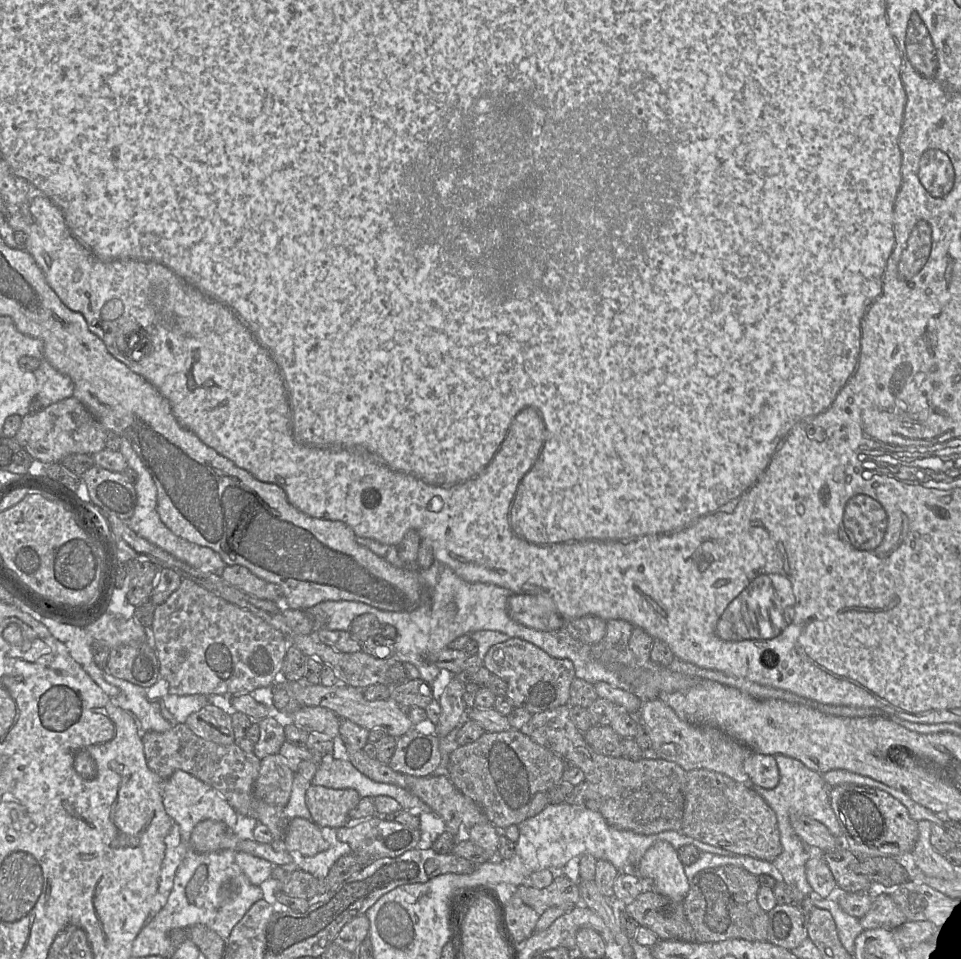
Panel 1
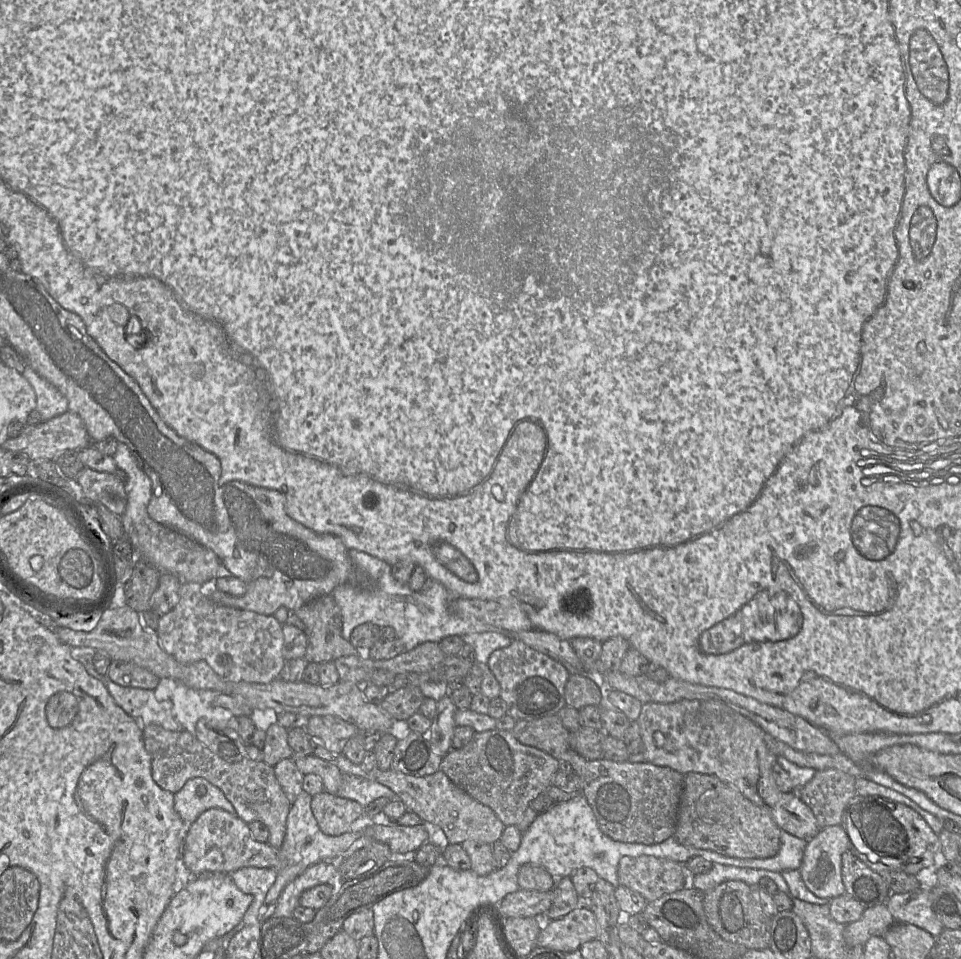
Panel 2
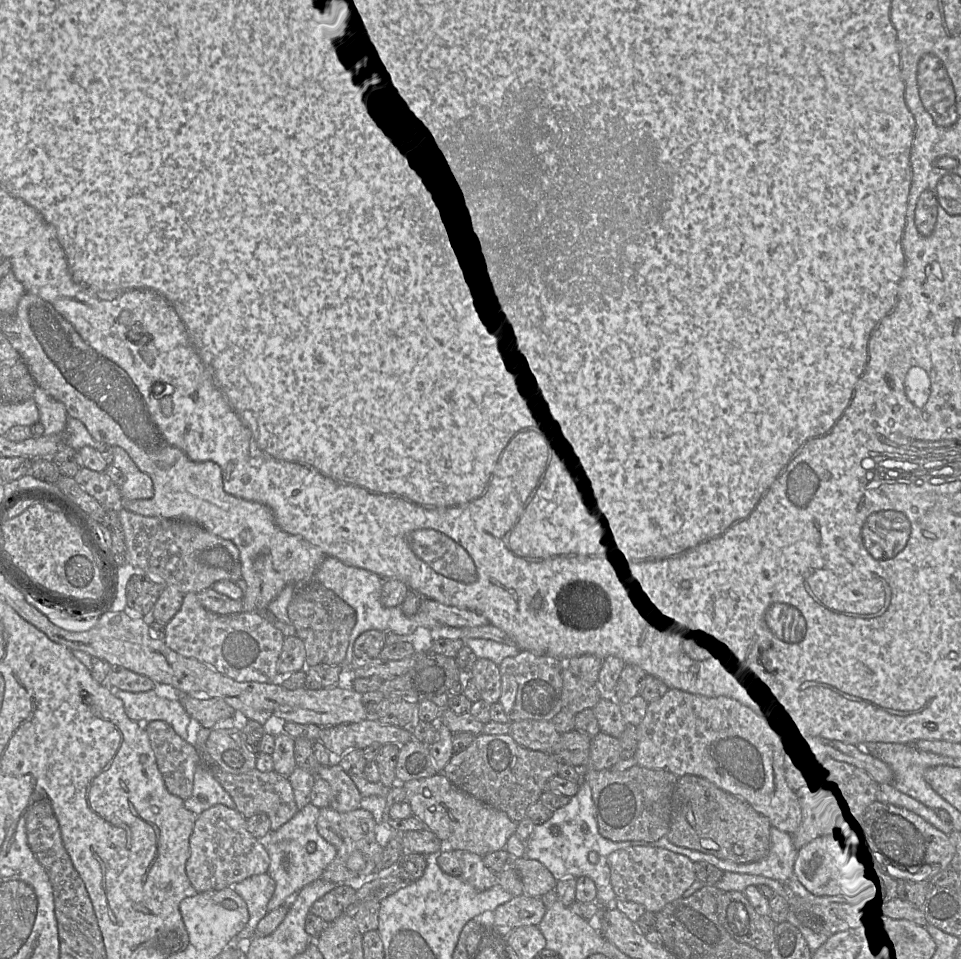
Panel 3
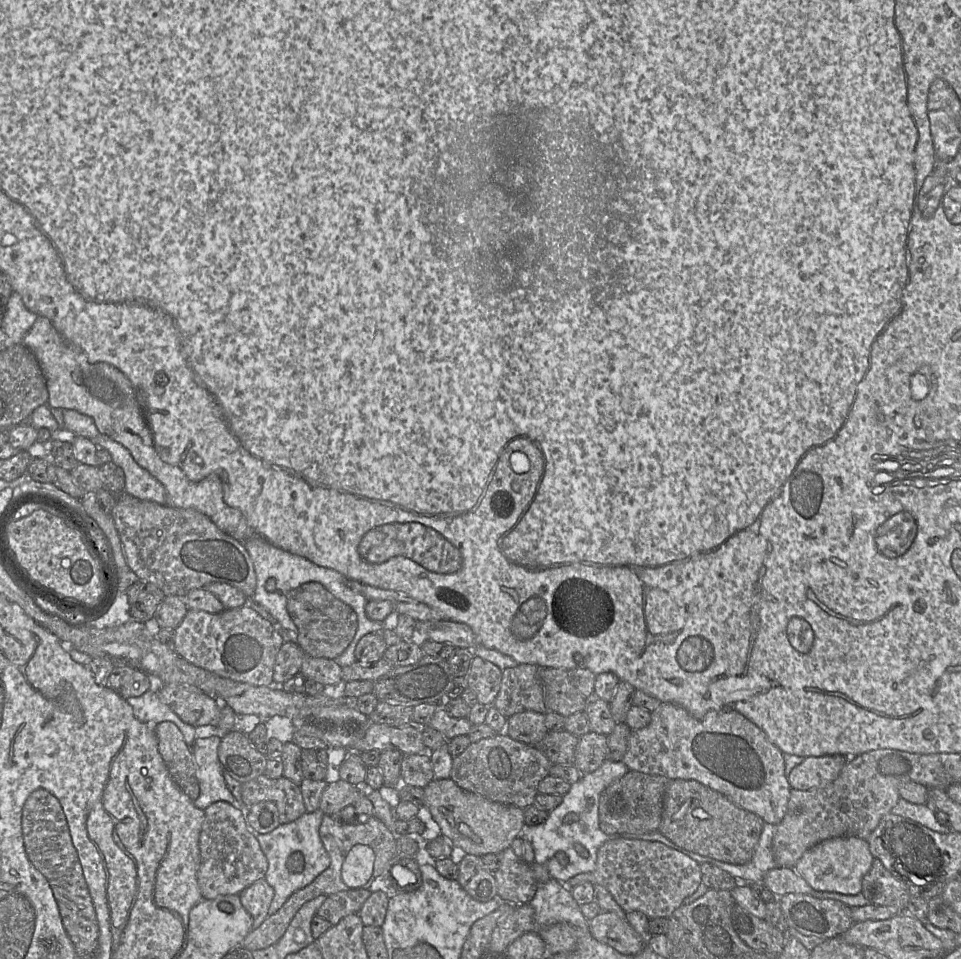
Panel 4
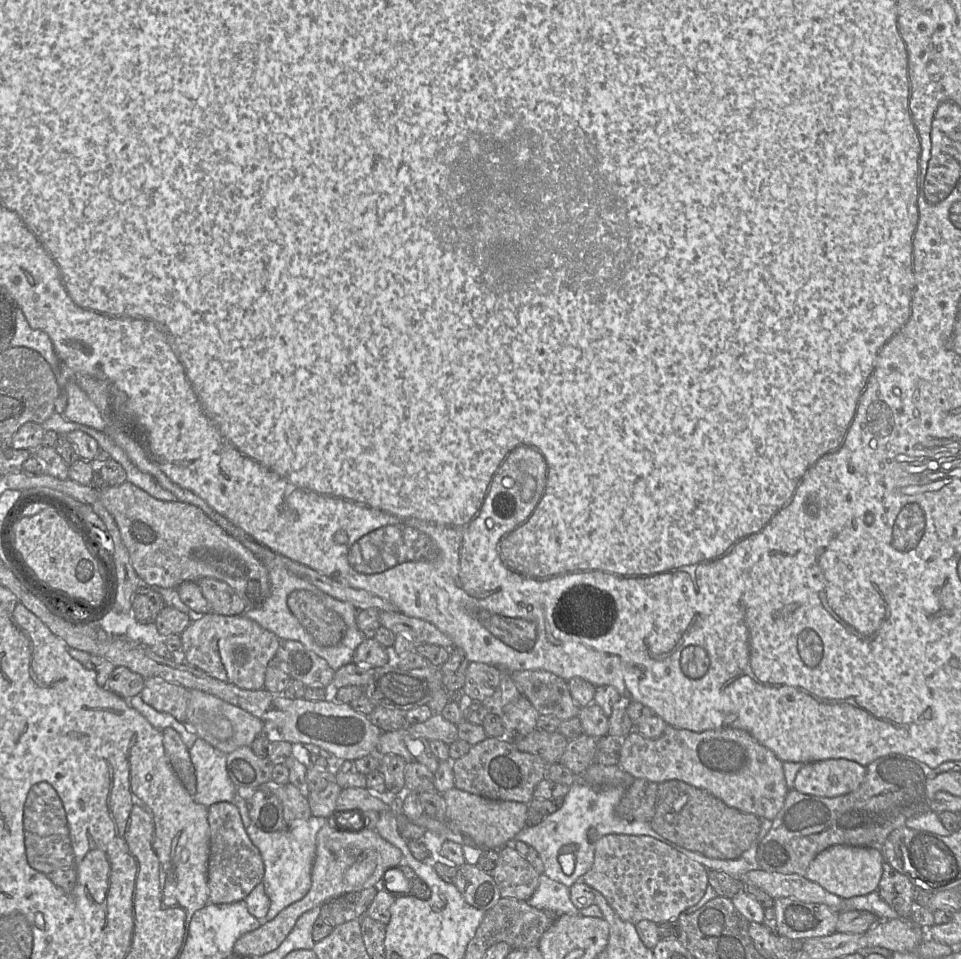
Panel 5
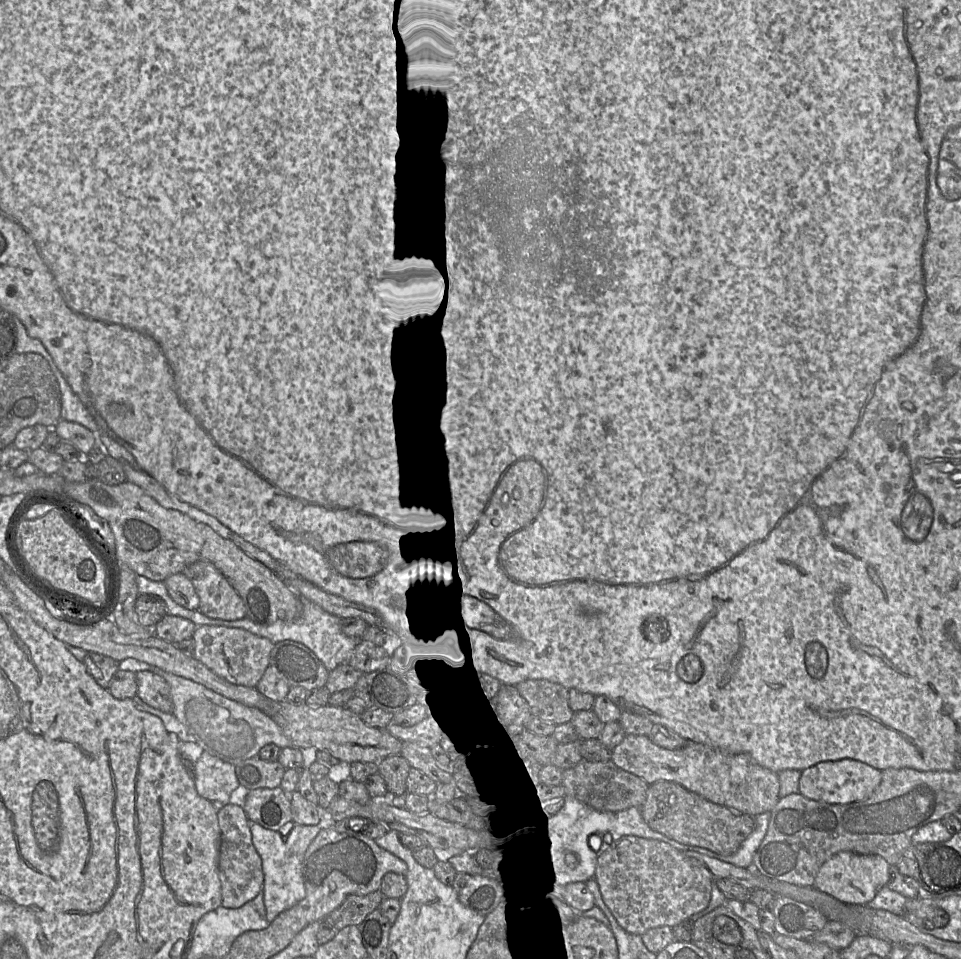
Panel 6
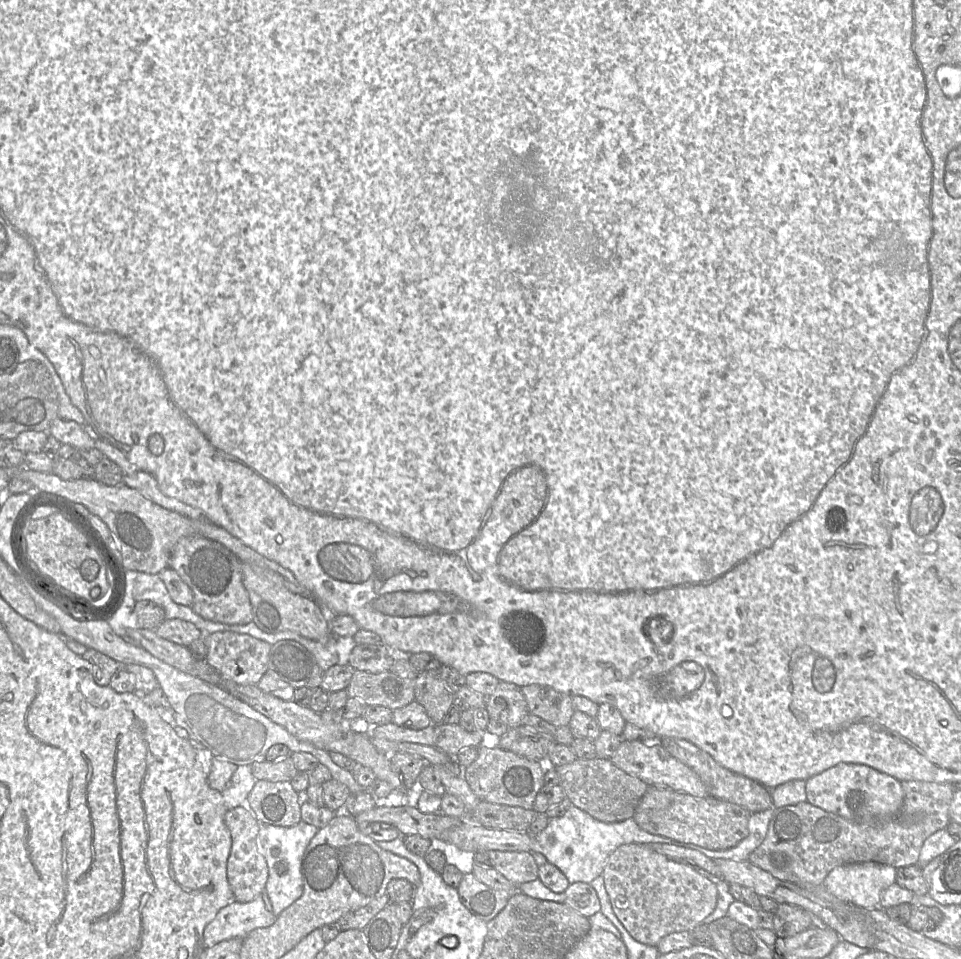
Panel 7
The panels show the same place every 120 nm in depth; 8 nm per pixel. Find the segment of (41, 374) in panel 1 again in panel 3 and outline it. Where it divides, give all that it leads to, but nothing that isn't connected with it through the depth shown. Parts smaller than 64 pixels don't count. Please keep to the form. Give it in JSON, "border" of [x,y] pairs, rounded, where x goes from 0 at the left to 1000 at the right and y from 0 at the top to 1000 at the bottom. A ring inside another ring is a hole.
{"border":[[[40,403],[35,408],[34,416],[41,428],[41,440],[46,445],[46,454],[67,456],[71,438],[68,423]]]}

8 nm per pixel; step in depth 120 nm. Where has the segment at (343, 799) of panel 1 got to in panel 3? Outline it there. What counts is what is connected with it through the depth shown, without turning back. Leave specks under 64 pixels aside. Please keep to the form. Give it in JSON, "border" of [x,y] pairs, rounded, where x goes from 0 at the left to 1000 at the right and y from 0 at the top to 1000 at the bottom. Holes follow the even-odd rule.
{"border":[[[344,842],[333,843],[331,869],[351,885],[348,897],[336,908],[334,917],[353,923],[360,918],[380,916],[390,909],[390,901],[399,887],[399,883],[391,877],[390,862],[388,850],[380,844],[355,848]]]}

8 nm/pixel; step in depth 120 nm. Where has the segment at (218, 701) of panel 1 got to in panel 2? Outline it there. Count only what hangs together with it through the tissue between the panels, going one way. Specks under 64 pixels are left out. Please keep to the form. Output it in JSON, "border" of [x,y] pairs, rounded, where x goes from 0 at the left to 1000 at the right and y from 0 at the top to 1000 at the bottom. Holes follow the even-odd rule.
{"border":[[[185,712],[178,727],[180,748],[190,760],[202,765],[205,752],[213,747],[227,724],[223,719],[204,719]]]}

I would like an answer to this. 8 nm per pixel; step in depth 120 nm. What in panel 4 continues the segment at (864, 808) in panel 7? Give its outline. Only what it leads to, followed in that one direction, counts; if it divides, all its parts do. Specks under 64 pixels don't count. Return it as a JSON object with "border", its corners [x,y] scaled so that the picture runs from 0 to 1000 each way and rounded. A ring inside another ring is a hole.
{"border":[[[876,787],[839,789],[819,809],[821,818],[829,824],[857,821],[872,810],[880,794]]]}

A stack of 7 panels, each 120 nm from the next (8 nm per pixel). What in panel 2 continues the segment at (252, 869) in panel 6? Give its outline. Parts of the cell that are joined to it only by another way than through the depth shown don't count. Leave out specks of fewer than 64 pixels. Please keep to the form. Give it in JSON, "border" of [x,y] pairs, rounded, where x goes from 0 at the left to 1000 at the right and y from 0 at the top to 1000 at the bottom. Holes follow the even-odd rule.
{"border":[[[220,843],[207,850],[196,861],[189,895],[193,903],[203,912],[240,911],[254,904],[287,905],[289,887],[279,878],[273,879],[264,876],[258,859],[247,850],[240,850],[228,843]]]}

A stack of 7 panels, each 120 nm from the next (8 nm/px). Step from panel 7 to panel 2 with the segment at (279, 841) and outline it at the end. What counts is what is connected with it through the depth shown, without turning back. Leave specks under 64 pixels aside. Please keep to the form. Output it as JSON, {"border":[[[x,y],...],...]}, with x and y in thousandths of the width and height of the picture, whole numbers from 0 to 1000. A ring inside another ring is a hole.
{"border":[[[316,824],[310,829],[307,836],[302,840],[298,855],[298,868],[294,879],[289,887],[289,900],[287,902],[287,918],[277,932],[275,943],[286,943],[296,926],[308,914],[314,911],[320,904],[331,899],[345,899],[359,888],[363,882],[378,869],[378,858],[368,865],[353,872],[337,870],[324,845],[324,833]]]}

